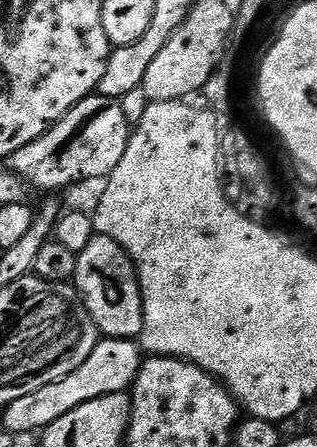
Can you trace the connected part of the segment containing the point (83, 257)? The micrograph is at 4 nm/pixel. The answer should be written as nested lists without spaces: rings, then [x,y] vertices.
[[[94,235],[93,240],[87,242],[87,250],[77,253],[77,269],[73,280],[77,292],[81,295],[81,301],[85,303],[85,308],[91,314],[97,331],[102,337],[111,340],[131,340],[140,337],[145,313],[141,297],[141,283],[137,277],[137,267],[131,262],[123,246],[119,246],[119,242],[115,242],[109,236]]]

